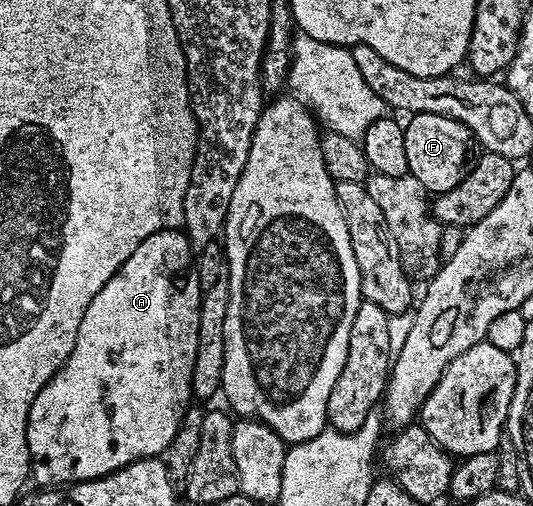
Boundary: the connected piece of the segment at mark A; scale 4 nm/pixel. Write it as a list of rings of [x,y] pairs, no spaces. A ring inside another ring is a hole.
[[[166,226],[163,230],[143,238],[143,242],[139,242],[139,246],[131,250],[131,258],[127,258],[127,262],[123,262],[123,266],[119,266],[117,273],[101,287],[99,294],[91,298],[91,306],[87,306],[77,327],[77,337],[67,362],[63,362],[60,370],[45,383],[43,390],[35,394],[35,402],[31,402],[31,410],[27,418],[27,446],[32,483],[37,483],[37,486],[42,489],[48,490],[54,486],[68,486],[84,480],[103,478],[136,460],[160,457],[171,442],[171,438],[175,438],[175,430],[179,430],[191,400],[191,370],[195,366],[197,353],[197,327],[201,313],[202,293],[197,287],[196,279],[191,278],[189,240],[186,239],[184,231],[174,228]]]

